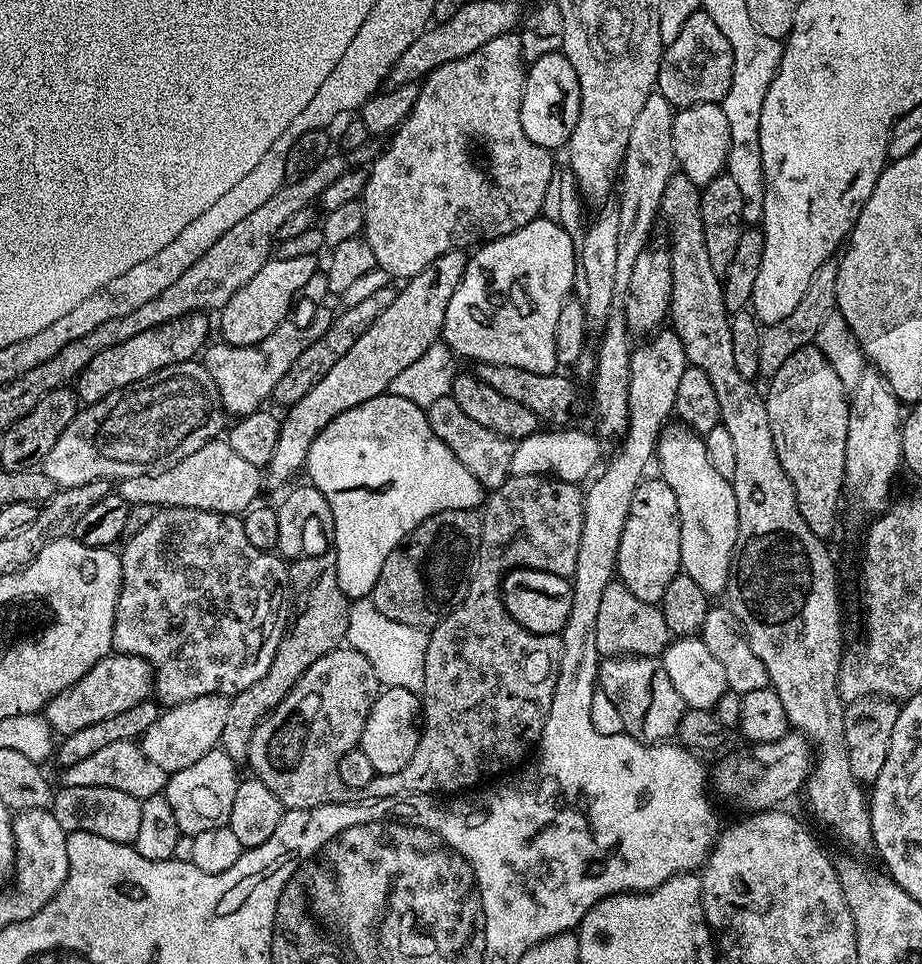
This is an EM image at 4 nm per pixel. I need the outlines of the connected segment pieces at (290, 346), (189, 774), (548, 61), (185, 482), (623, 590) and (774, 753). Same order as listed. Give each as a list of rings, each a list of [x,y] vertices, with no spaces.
[[[320,306],[308,320],[305,328],[299,328],[293,322],[285,322],[274,330],[274,334],[266,334],[262,342],[254,346],[234,346],[223,342],[209,343],[202,352],[202,363],[208,369],[210,378],[214,378],[214,386],[218,386],[218,394],[222,398],[222,406],[229,417],[239,418],[259,412],[265,407],[267,400],[273,399],[278,382],[282,382],[286,370],[290,370],[302,352],[318,338],[326,334],[326,330],[334,319],[334,312],[328,306]]]
[[[217,746],[212,751],[202,754],[194,766],[186,770],[171,773],[164,786],[163,795],[174,810],[174,819],[178,821],[178,830],[185,836],[197,836],[202,830],[214,830],[225,827],[230,818],[230,809],[234,807],[234,794],[238,783],[238,766]]]
[[[563,51],[551,52],[546,58],[538,58],[538,62],[527,65],[520,113],[522,130],[526,130],[530,142],[549,150],[563,149],[567,145],[574,134],[574,126],[578,126],[580,87],[578,74]]]
[[[217,438],[206,442],[202,450],[194,450],[190,458],[182,458],[178,466],[166,470],[162,474],[138,474],[138,478],[126,478],[119,481],[118,494],[130,506],[136,504],[156,504],[157,509],[162,508],[197,508],[221,512],[227,516],[243,514],[257,503],[260,496],[260,480],[262,484],[261,469],[254,466],[254,462],[245,462],[234,450],[230,450],[227,439]]]
[[[613,582],[606,586],[602,602],[598,605],[598,626],[596,627],[598,650],[601,657],[610,656],[655,656],[659,657],[670,643],[670,633],[666,618],[659,607],[647,604],[634,594],[625,584]]]
[[[789,730],[782,738],[771,740],[765,744],[753,743],[752,752],[732,752],[724,756],[716,765],[710,768],[710,788],[724,800],[737,804],[740,808],[748,808],[752,812],[767,812],[781,807],[783,800],[788,800],[796,791],[798,793],[805,787],[812,770],[814,749],[808,739],[801,732]]]

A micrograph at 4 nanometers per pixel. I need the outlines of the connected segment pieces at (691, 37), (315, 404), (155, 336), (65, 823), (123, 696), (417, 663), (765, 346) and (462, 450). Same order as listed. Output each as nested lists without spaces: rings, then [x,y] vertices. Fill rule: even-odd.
[[[701,10],[690,14],[686,26],[682,26],[682,34],[666,45],[660,57],[656,88],[676,110],[699,104],[720,104],[732,85],[733,66],[734,58],[726,34],[722,34],[720,24],[714,22],[710,14]]]
[[[453,250],[434,258],[434,262],[430,262],[430,266],[422,270],[422,274],[407,281],[397,291],[392,305],[378,318],[374,318],[374,326],[370,326],[370,330],[366,330],[366,334],[362,334],[362,338],[358,338],[358,342],[354,342],[354,346],[350,346],[350,350],[346,350],[346,354],[338,358],[338,363],[327,372],[326,378],[322,378],[322,382],[318,382],[318,386],[314,386],[310,394],[305,394],[303,398],[298,398],[298,402],[290,405],[285,411],[288,413],[283,413],[280,421],[278,446],[274,448],[274,458],[270,458],[266,469],[267,483],[269,480],[272,484],[284,484],[299,468],[301,471],[305,467],[314,438],[318,438],[318,434],[329,422],[338,418],[338,414],[346,414],[346,410],[354,410],[354,406],[362,406],[362,402],[370,402],[370,398],[385,395],[396,375],[401,370],[406,370],[406,366],[411,366],[417,358],[422,358],[422,354],[426,354],[426,350],[430,350],[430,346],[441,339],[446,306],[454,290],[458,290],[458,282],[464,273],[465,263],[465,253],[460,250]]]
[[[193,312],[190,316],[183,316],[174,322],[166,322],[154,330],[136,334],[134,338],[120,342],[110,350],[102,350],[102,354],[90,358],[86,370],[82,370],[82,374],[74,381],[74,391],[81,405],[102,402],[102,398],[114,394],[119,388],[128,388],[142,378],[150,378],[150,374],[166,366],[197,359],[210,340],[208,320],[209,317],[205,313]]]
[[[60,786],[55,789],[51,812],[66,833],[85,832],[110,838],[110,842],[135,845],[142,819],[142,802],[134,794],[110,786]]]
[[[123,654],[103,656],[78,682],[74,682],[66,690],[62,690],[49,704],[43,708],[43,719],[51,726],[53,733],[61,737],[74,734],[74,730],[82,730],[94,722],[103,722],[105,718],[114,718],[114,714],[122,714],[122,710],[130,710],[130,706],[138,706],[138,702],[149,699],[154,692],[152,667],[142,658]]]
[[[371,598],[349,603],[347,647],[358,650],[358,654],[366,658],[370,666],[374,666],[374,674],[384,688],[401,688],[417,694],[425,691],[424,679],[430,676],[428,636],[425,629],[406,626],[402,622],[394,622],[394,618],[386,618],[386,614],[374,606]]]
[[[832,262],[820,266],[814,278],[810,278],[810,286],[806,286],[806,294],[802,294],[802,302],[794,306],[794,314],[786,314],[782,322],[769,324],[763,329],[758,350],[761,377],[772,377],[786,362],[786,358],[790,358],[799,348],[809,347],[819,337],[821,328],[836,308],[836,269],[837,265]]]
[[[451,396],[438,398],[438,402],[431,404],[426,411],[434,434],[438,434],[438,438],[442,438],[450,450],[454,450],[462,466],[466,466],[466,470],[478,478],[481,488],[491,490],[508,480],[512,471],[513,441],[499,436],[494,430],[488,430],[486,426],[478,426],[474,418],[462,414],[462,406],[458,406],[458,402],[454,402]]]

